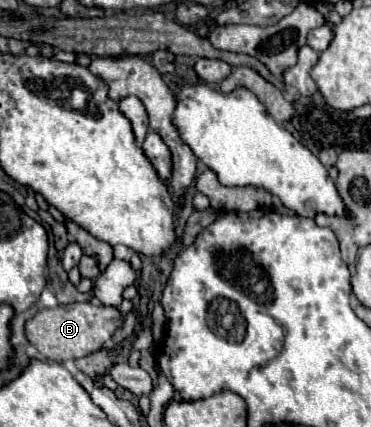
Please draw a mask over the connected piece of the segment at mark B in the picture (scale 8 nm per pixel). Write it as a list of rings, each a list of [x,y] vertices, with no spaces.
[[[74,302],[74,304],[66,304],[66,306],[38,310],[26,322],[24,334],[26,334],[28,342],[34,344],[44,358],[50,358],[54,362],[64,362],[64,360],[82,358],[90,352],[100,350],[104,346],[104,342],[112,338],[112,334],[116,332],[118,326],[122,326],[122,316],[120,316],[118,308],[94,306],[90,302]]]

